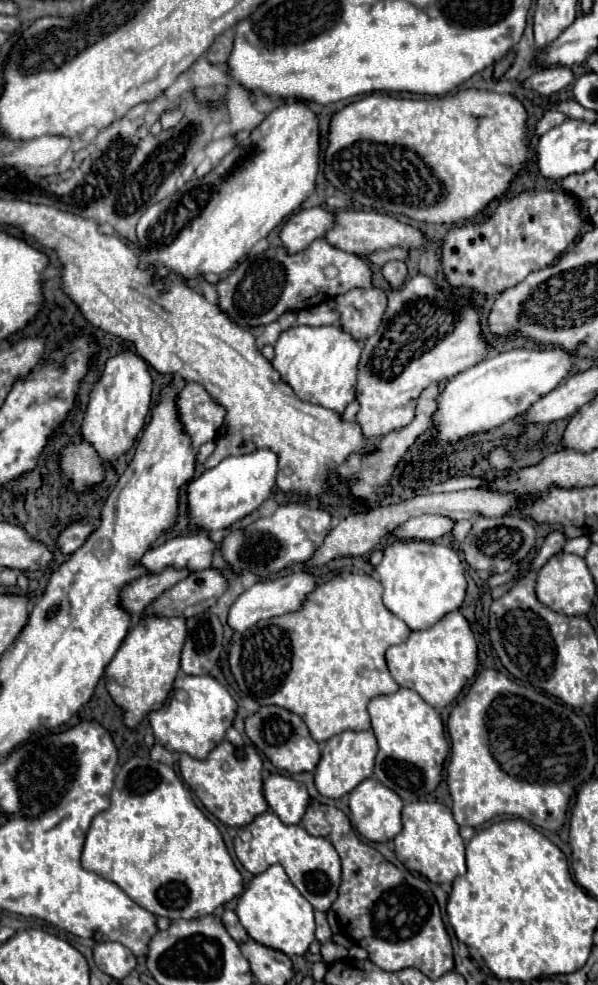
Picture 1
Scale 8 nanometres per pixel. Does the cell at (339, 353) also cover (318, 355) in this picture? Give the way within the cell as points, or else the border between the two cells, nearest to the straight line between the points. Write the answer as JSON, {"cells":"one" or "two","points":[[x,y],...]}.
{"cells":"one","points":[[337,355]]}

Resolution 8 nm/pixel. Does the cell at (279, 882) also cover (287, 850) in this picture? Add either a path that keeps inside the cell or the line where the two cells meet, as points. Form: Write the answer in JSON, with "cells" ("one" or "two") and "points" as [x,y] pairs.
{"cells":"two","points":[[254,875],[265,872],[274,864],[279,864],[284,868],[288,878],[296,886],[298,892],[312,904],[315,910]]}

